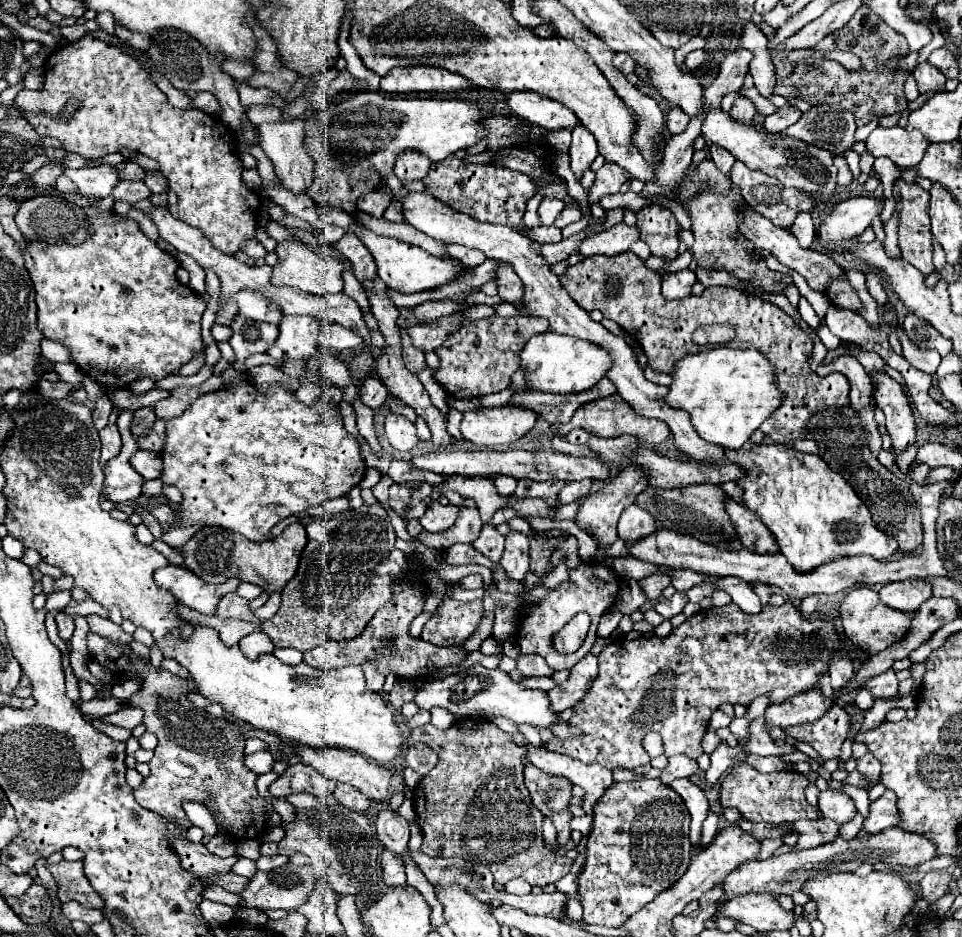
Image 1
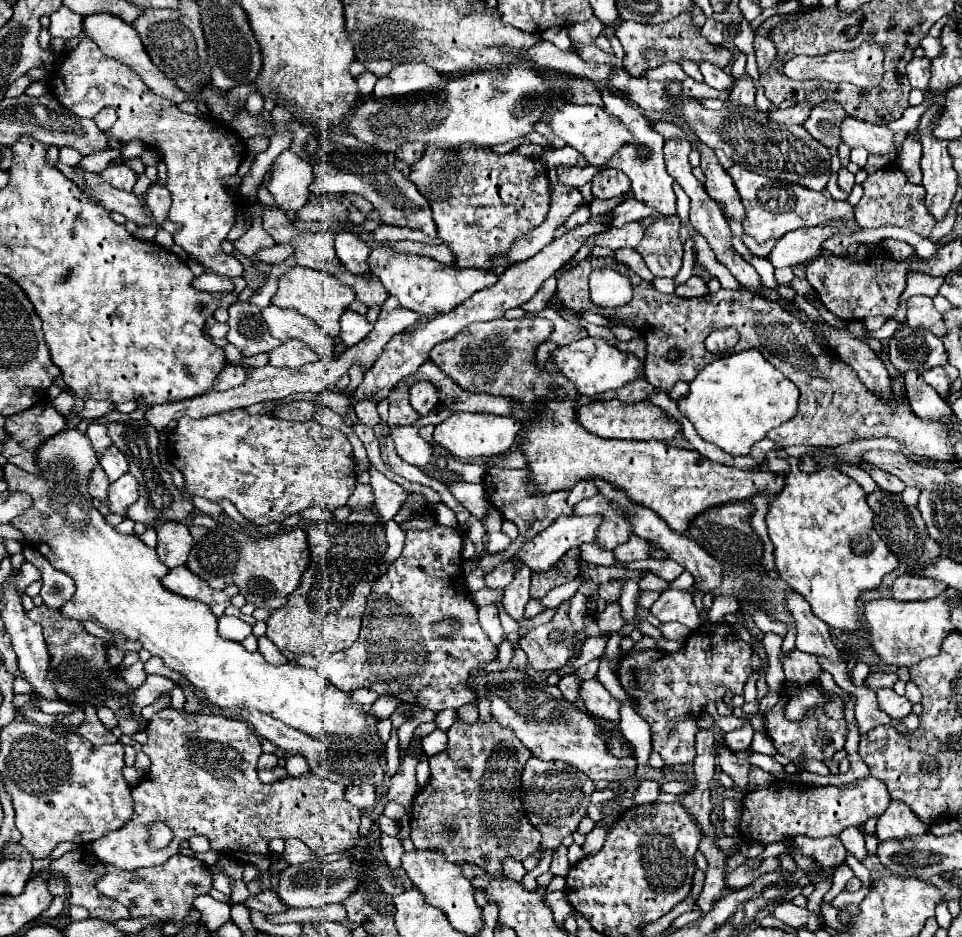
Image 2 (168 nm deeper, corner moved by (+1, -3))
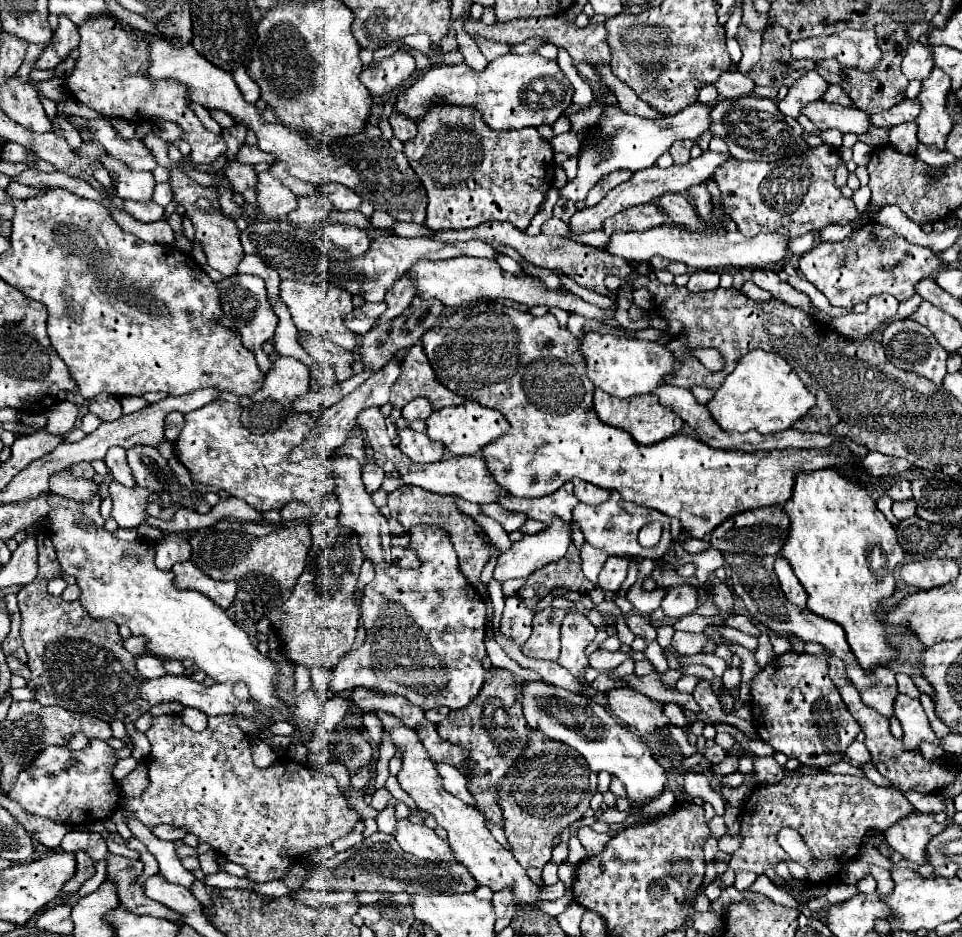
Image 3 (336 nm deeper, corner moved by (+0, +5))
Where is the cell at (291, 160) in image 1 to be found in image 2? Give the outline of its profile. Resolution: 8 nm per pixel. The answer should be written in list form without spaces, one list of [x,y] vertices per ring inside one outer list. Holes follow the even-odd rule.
[[[285,149],[273,163],[269,193],[275,197],[279,209],[299,211],[309,199],[309,185],[313,183],[313,167]]]

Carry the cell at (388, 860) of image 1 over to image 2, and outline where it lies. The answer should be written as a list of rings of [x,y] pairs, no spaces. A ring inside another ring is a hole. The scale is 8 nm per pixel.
[[[383,835],[381,837],[381,851],[383,851],[383,857],[385,857],[385,863],[389,865],[389,869],[399,869],[401,867],[401,857],[403,857],[403,845],[397,837],[389,837],[389,835]]]

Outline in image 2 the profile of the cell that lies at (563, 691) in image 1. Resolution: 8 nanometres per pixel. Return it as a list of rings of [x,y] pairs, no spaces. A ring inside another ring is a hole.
[[[597,677],[581,683],[579,697],[583,699],[583,705],[585,705],[587,713],[603,717],[603,719],[613,721],[613,723],[619,721],[621,703],[609,695],[609,691],[597,681]]]

